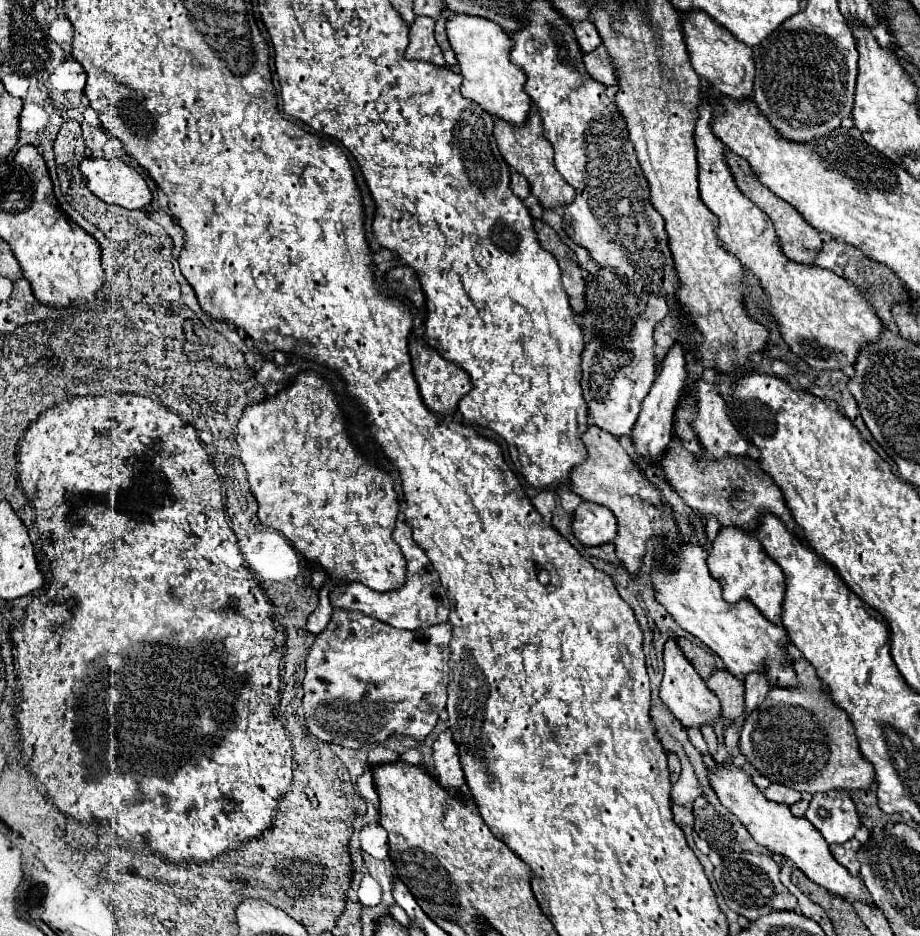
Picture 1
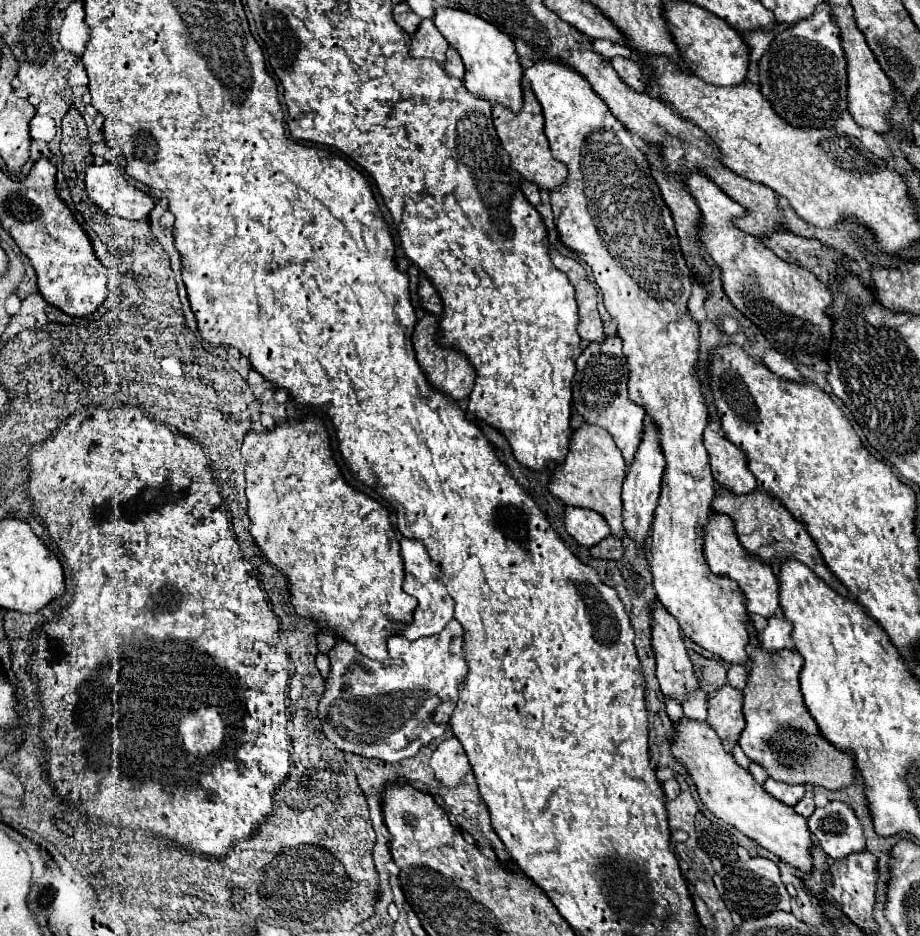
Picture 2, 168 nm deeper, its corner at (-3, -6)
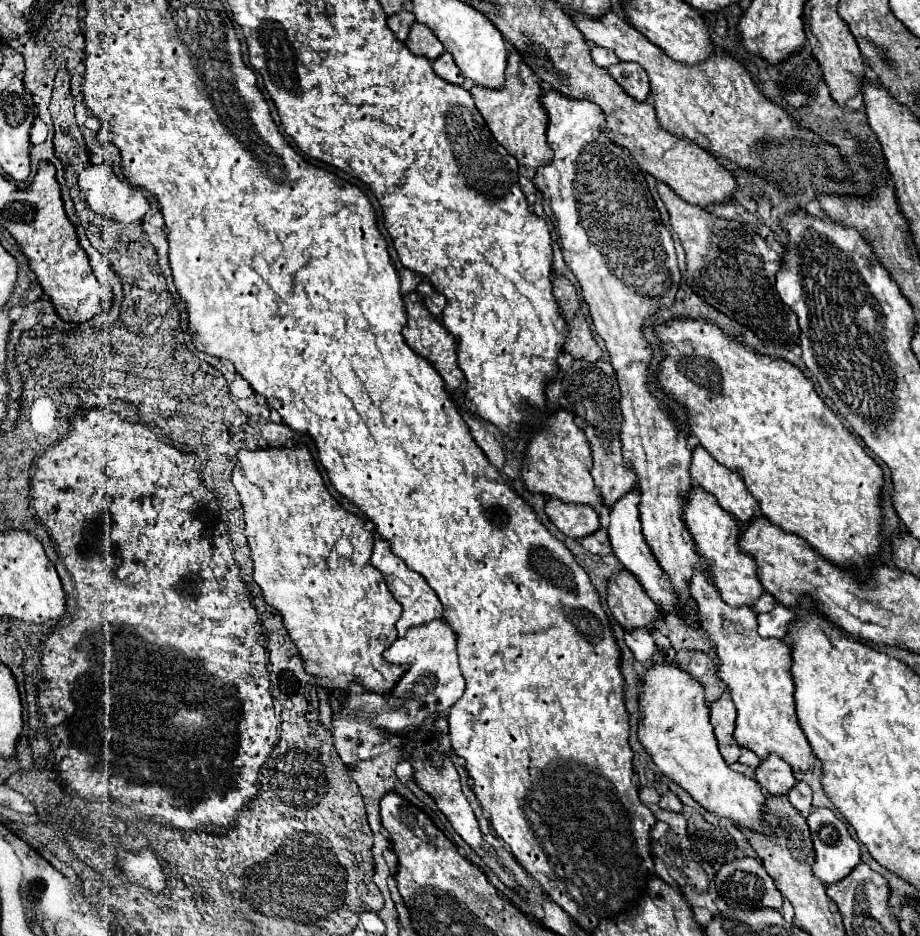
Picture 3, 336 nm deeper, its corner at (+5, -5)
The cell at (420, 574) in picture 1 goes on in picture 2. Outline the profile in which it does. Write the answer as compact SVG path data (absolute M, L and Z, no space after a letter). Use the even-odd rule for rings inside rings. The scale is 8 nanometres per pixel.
M400 538L400 554L404 558L406 566L406 580L404 580L404 590L418 601L418 606L414 610L412 622L410 624L400 624L398 634L402 634L408 640L418 640L422 636L438 634L444 630L444 626L452 620L454 616L454 600L446 594L446 588L440 580L440 570L424 550L424 544L420 540L410 540L410 538Z

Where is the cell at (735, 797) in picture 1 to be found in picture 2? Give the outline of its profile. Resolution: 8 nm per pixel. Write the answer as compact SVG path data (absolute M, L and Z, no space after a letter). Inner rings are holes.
M684 716L680 724L676 726L672 754L676 756L676 760L680 760L688 768L704 806L708 806L708 810L714 816L732 824L744 836L756 840L762 848L776 854L780 860L788 862L790 866L806 874L812 870L814 842L812 842L812 834L808 830L806 818L794 812L794 808L784 806L782 802L776 802L776 798L772 798L752 778L752 774L746 768L738 766L734 756L722 748L718 734L706 722L688 720Z

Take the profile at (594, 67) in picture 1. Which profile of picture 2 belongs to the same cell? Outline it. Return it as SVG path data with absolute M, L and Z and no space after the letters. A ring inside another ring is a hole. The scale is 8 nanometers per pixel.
M610 58L608 64L616 70L616 74L622 78L622 82L628 84L632 90L636 90L636 92L646 90L646 80L644 80L646 76L638 62L634 62L632 58Z

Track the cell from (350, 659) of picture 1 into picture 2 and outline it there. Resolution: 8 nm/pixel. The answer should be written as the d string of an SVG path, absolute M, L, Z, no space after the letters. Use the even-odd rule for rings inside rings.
M450 620L440 634L424 636L420 640L390 636L386 644L392 660L388 666L356 652L356 646L336 636L336 644L334 648L330 648L330 654L328 654L330 672L324 680L324 692L318 704L318 718L322 720L324 736L330 742L334 742L336 748L364 758L378 758L378 760L396 764L400 760L416 756L422 746L428 746L436 738L442 738L448 726L448 718L458 700L458 684L466 676L468 666L462 654L462 626L456 620Z

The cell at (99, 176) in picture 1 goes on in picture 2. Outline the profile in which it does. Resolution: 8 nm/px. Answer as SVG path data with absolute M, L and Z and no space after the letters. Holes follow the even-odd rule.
M110 162L88 166L86 192L98 208L126 220L148 218L154 208L152 196L132 186Z

